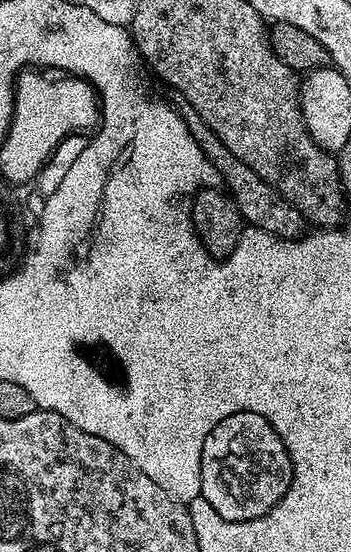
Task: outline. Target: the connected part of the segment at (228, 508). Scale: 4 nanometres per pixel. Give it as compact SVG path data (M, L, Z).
M237 412L221 421L204 441L201 452L201 499L213 505L213 509L225 517L225 521L249 521L269 513L291 484L293 468L291 458L273 425L261 417L261 413Z

